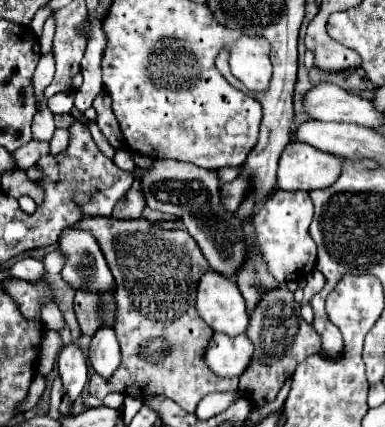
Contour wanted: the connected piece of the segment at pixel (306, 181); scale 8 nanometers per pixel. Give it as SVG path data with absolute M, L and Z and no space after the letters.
M292 141L278 163L278 187L284 191L312 191L332 185L340 175L340 165L342 159Z

